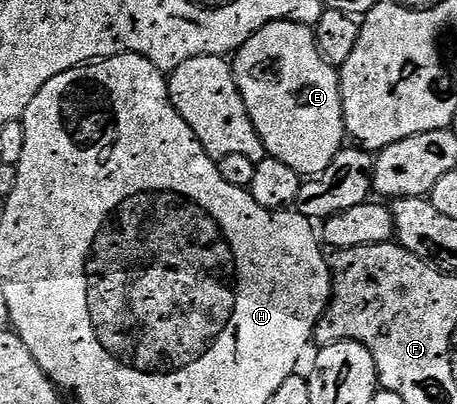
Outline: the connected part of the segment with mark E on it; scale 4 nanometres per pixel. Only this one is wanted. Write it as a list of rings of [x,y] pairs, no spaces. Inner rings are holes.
[[[285,19],[264,25],[233,56],[232,66],[236,85],[244,97],[244,105],[252,117],[252,125],[256,125],[256,133],[260,133],[260,141],[264,141],[266,155],[276,161],[284,161],[284,165],[296,169],[303,177],[318,175],[343,150],[346,134],[346,118],[342,112],[342,80],[339,68],[332,66],[323,57],[313,30],[305,23],[293,23]]]

